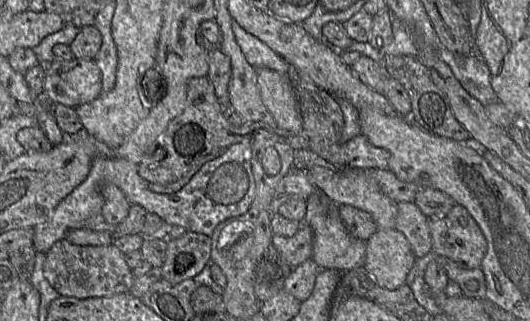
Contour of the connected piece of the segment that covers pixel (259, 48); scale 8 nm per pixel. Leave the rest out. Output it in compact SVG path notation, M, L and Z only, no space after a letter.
M233 19L232 31L236 42L248 63L255 69L269 68L279 73L287 73L291 65L257 37L246 32Z

